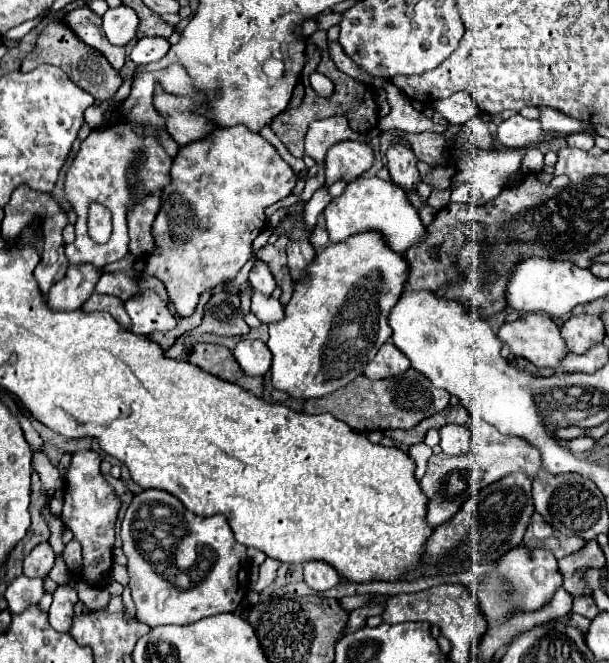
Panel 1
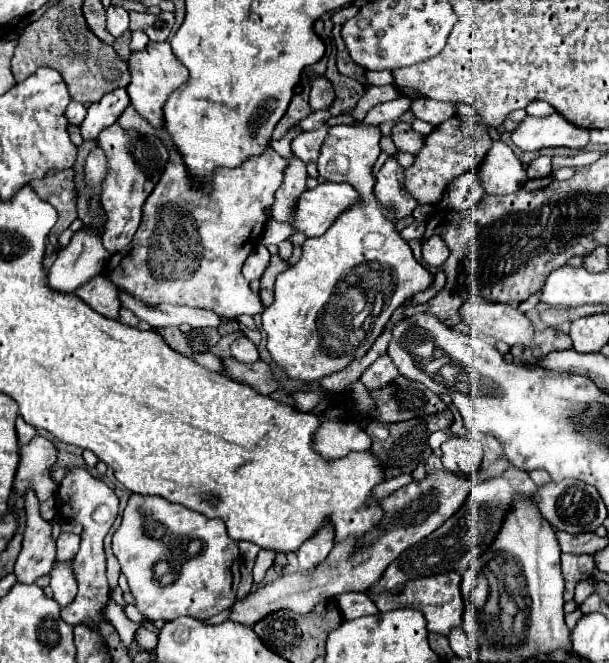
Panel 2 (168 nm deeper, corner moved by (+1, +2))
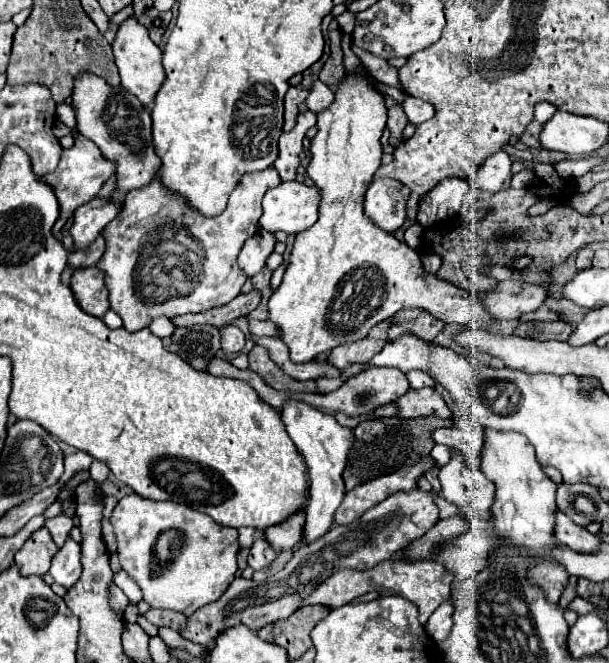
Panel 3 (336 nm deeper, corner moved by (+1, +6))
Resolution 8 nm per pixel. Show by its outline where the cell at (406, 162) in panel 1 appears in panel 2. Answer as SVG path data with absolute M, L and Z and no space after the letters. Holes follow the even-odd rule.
M390 156L378 172L374 194L382 206L392 206L396 210L392 216L394 222L412 214L418 204L404 186L404 168L396 160L396 156Z

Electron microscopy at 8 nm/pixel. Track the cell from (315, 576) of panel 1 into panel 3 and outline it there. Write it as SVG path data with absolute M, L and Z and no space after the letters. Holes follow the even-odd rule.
M286 400L280 408L282 422L286 426L286 432L298 452L304 456L310 476L310 500L306 506L306 526L304 526L304 542L310 544L318 538L322 538L334 524L334 510L340 506L344 498L344 480L342 472L346 468L346 456L354 442L354 434L350 428L344 428L336 422L334 416L328 418L322 410L296 400Z

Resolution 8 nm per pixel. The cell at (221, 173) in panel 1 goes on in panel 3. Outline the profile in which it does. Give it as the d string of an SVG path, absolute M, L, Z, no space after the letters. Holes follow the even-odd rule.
M274 168L242 176L226 210L216 218L204 218L190 210L180 196L166 192L160 180L130 190L120 214L102 230L106 250L98 260L110 292L110 308L122 316L122 328L136 332L158 316L198 314L234 300L248 280L236 262L238 252L258 232L262 194L278 184L280 176Z

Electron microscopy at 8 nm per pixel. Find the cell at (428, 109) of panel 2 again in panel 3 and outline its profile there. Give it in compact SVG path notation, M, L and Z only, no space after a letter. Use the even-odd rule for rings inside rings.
M408 96L402 106L404 106L404 112L406 112L410 124L422 124L434 116L434 106L430 106L424 100L418 100L418 98Z

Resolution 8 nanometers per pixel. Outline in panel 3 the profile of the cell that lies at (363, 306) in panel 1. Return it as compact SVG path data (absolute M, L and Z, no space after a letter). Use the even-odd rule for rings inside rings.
M346 72L346 76L334 90L334 102L326 110L318 112L316 128L318 132L310 140L310 164L306 168L306 174L322 196L318 204L318 220L308 230L296 234L296 242L292 246L290 262L284 272L282 284L268 302L270 320L280 326L282 340L290 348L292 362L308 362L340 344L362 340L372 326L382 320L390 320L392 314L406 308L426 310L444 324L472 326L480 322L482 326L490 326L490 314L484 310L482 304L474 302L468 290L452 286L436 278L434 274L424 272L420 264L420 254L416 250L396 240L392 234L376 228L372 220L368 220L368 216L364 214L364 192L380 166L380 136L386 128L384 96L374 86L374 82L366 74Z

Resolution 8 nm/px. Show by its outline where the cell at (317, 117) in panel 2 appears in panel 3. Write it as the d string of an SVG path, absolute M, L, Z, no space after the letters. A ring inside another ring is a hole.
M316 80L316 82L312 84L312 88L310 88L308 98L306 98L306 106L308 106L308 110L312 110L312 112L320 112L320 110L324 110L326 106L330 106L332 100L334 100L334 92L332 92L326 84L322 84L320 80Z

